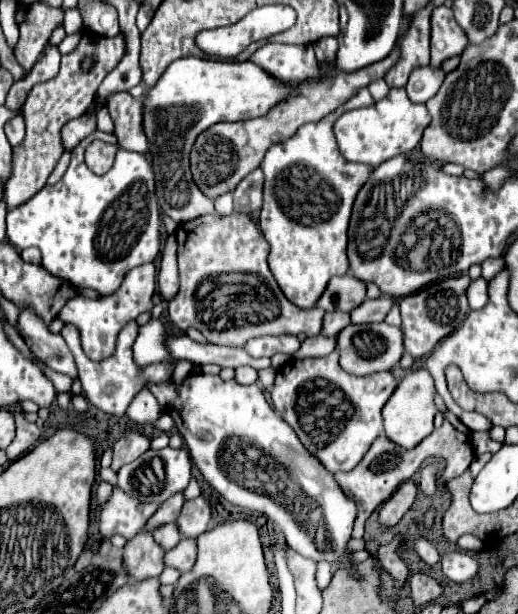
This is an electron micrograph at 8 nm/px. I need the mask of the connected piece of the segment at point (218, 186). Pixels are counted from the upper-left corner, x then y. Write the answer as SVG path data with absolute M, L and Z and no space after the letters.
M397 44L393 48L393 52L387 58L383 58L381 62L375 62L375 64L355 70L351 74L331 76L323 84L309 84L305 88L301 86L297 90L297 94L291 96L291 100L281 102L279 106L275 106L269 114L265 114L261 118L253 118L253 120L245 120L245 122L221 122L221 124L207 128L205 132L199 134L199 138L193 146L193 152L191 152L191 172L193 172L195 184L211 200L215 200L221 194L233 192L237 188L239 180L243 180L243 176L247 176L255 168L259 168L269 146L291 138L307 122L319 122L321 118L331 114L335 108L345 104L347 100L351 100L351 96L355 96L355 92L359 92L359 88L367 88L371 82L385 78L385 74L391 70L391 66L399 60L399 52L401 52L401 48Z

